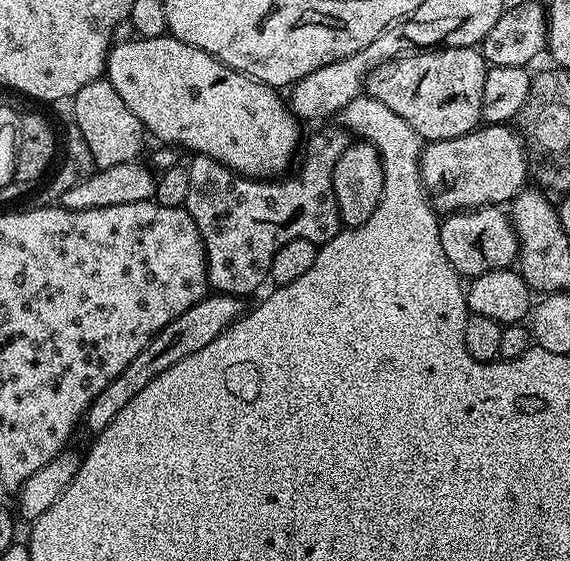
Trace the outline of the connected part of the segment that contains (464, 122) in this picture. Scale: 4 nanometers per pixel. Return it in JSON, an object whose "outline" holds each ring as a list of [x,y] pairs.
{"outline":[[[444,46],[443,48],[424,48],[419,52],[408,52],[397,56],[390,62],[383,62],[368,73],[366,83],[367,97],[386,104],[386,108],[398,112],[422,140],[437,142],[466,136],[471,130],[481,125],[482,119],[482,84],[486,84],[488,63],[483,53],[474,46]]]}

